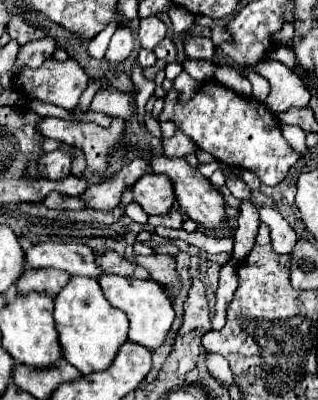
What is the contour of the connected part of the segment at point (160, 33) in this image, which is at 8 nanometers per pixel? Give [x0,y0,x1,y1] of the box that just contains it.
[137,16,167,50]

